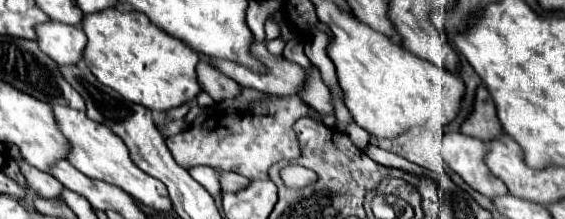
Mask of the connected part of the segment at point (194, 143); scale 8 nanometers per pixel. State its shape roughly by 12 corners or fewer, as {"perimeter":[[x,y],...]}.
{"perimeter":[[270,97],[244,117],[207,117],[166,137],[184,169],[266,179],[300,157],[300,97]]}

